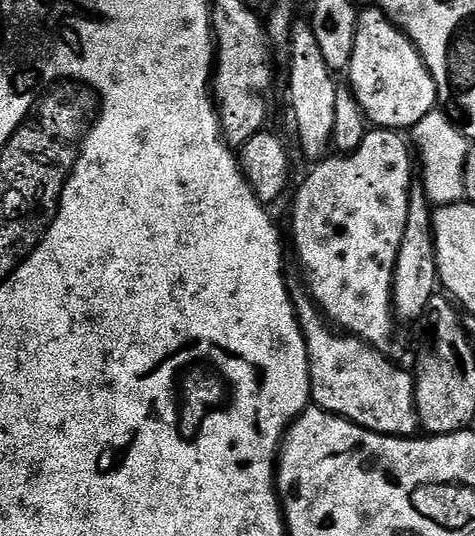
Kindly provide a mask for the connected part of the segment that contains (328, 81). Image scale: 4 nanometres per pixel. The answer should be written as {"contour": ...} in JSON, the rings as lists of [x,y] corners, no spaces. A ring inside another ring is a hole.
{"contour":[[[294,22],[289,33],[289,103],[293,106],[293,123],[297,126],[297,135],[301,138],[301,151],[307,158],[317,161],[330,150],[335,129],[335,97],[338,80],[327,65],[319,41],[315,41],[312,22]]]}

